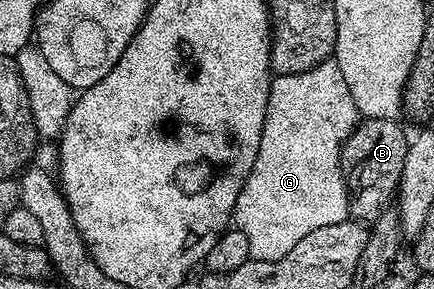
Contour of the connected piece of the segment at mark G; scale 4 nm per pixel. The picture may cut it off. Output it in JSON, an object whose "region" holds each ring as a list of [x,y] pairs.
{"region":[[[334,58],[305,73],[275,75],[267,94],[265,125],[261,129],[261,145],[257,149],[257,161],[237,197],[233,216],[234,226],[249,237],[249,253],[257,261],[281,261],[313,229],[321,225],[337,225],[349,219],[347,182],[343,180],[341,153],[343,141],[359,126],[361,116],[345,85],[345,77]]]}

